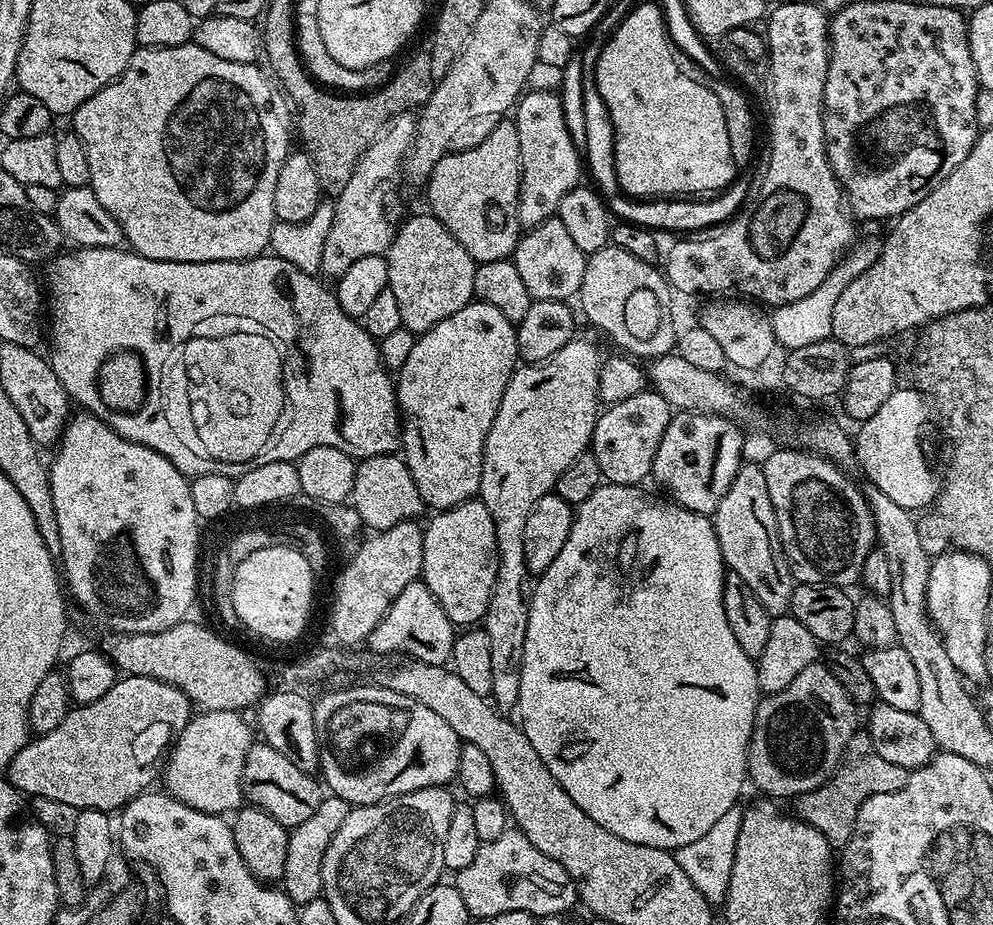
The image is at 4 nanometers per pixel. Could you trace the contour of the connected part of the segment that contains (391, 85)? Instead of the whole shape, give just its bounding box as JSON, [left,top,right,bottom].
[262,28,434,194]

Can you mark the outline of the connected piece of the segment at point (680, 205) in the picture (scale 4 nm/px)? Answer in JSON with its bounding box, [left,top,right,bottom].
[599,178,750,234]

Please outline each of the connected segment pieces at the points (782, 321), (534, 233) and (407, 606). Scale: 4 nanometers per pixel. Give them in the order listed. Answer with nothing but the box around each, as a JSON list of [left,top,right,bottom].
[[771,239,881,350],[514,219,586,301],[366,582,457,665]]

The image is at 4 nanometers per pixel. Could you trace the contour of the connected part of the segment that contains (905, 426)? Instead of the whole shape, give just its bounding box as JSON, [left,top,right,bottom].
[854,387,938,510]

